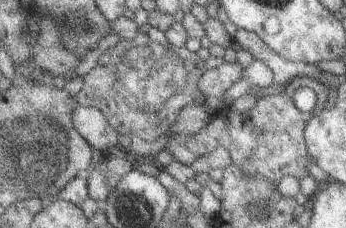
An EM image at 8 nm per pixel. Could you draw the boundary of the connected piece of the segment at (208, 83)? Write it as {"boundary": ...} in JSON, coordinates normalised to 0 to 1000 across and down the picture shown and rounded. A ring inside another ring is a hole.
{"boundary":[[[645,272],[624,298],[592,307],[566,355],[566,386],[587,430],[636,417],[697,329],[699,298],[676,272]]]}

